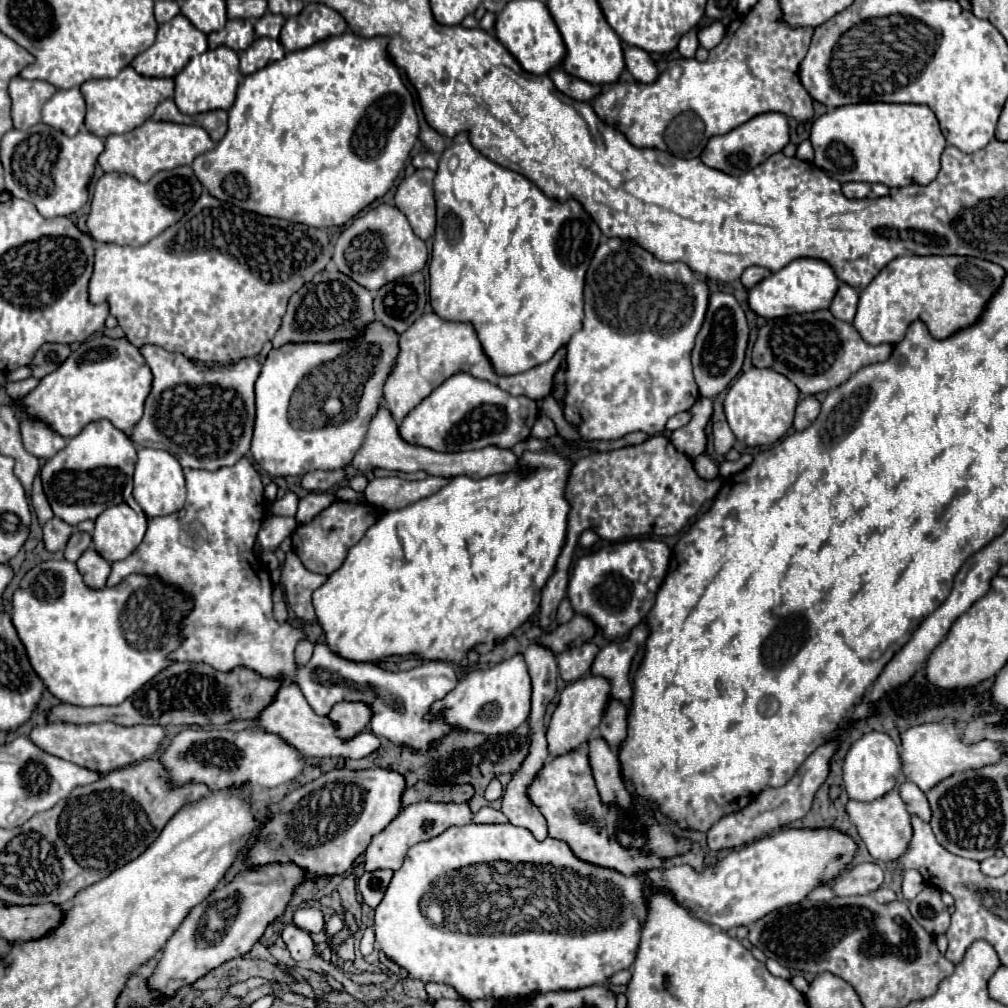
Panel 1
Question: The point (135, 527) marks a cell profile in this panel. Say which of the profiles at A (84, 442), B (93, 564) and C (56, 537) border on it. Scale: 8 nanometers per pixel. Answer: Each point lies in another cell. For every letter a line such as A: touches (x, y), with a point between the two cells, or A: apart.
A: touches (107, 508)
B: touches (101, 555)
C: apart

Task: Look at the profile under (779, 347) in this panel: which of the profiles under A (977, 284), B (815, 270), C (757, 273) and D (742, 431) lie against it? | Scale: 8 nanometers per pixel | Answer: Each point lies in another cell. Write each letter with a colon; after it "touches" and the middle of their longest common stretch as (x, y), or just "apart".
A: touches (868, 342)
B: touches (798, 313)
C: apart
D: touches (783, 376)

